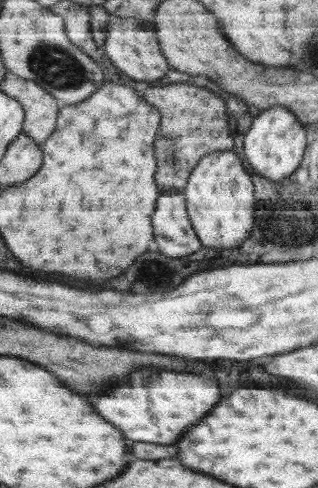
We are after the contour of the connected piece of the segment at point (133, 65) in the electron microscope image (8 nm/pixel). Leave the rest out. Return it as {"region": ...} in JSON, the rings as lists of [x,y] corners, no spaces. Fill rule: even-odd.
{"region":[[[110,16],[104,44],[105,53],[121,72],[125,72],[125,74],[134,81],[159,80],[169,72],[169,66],[167,66],[167,62],[165,62],[160,44],[157,44],[155,32],[143,30],[143,28],[139,28],[139,24],[141,24],[141,22],[136,18]]]}

